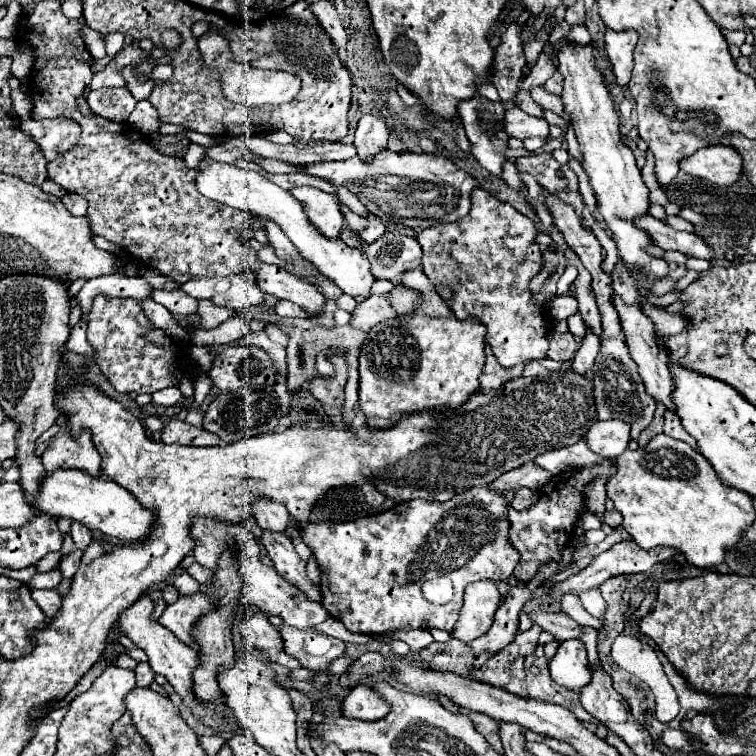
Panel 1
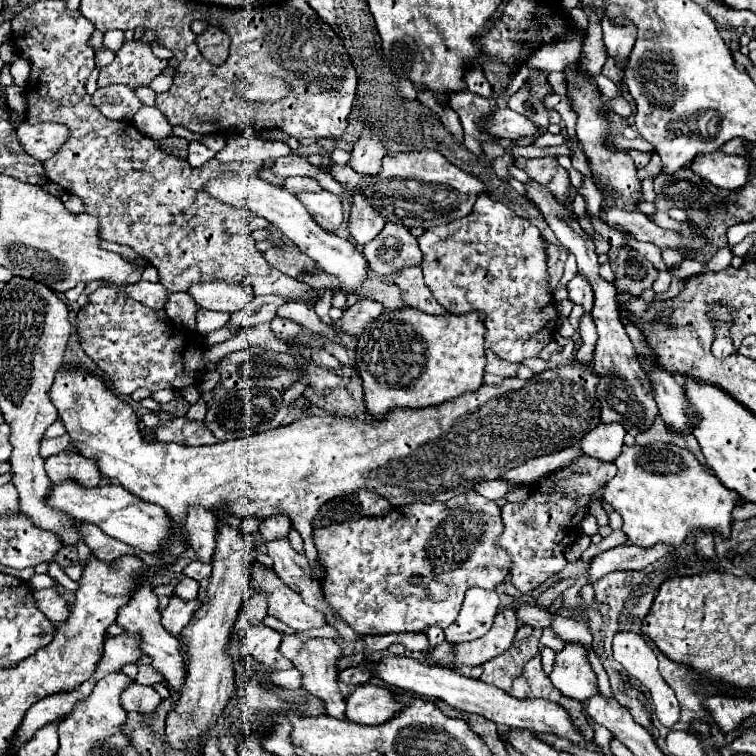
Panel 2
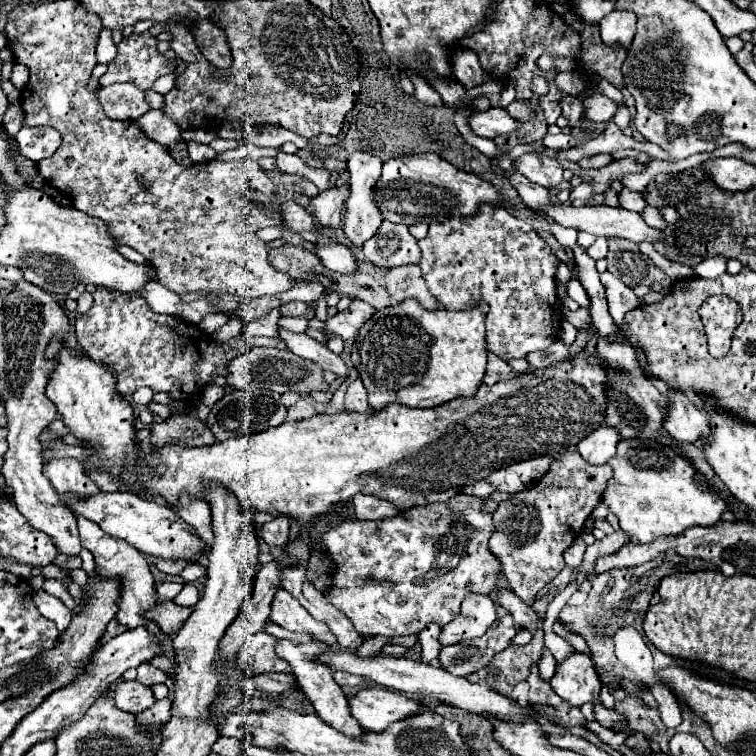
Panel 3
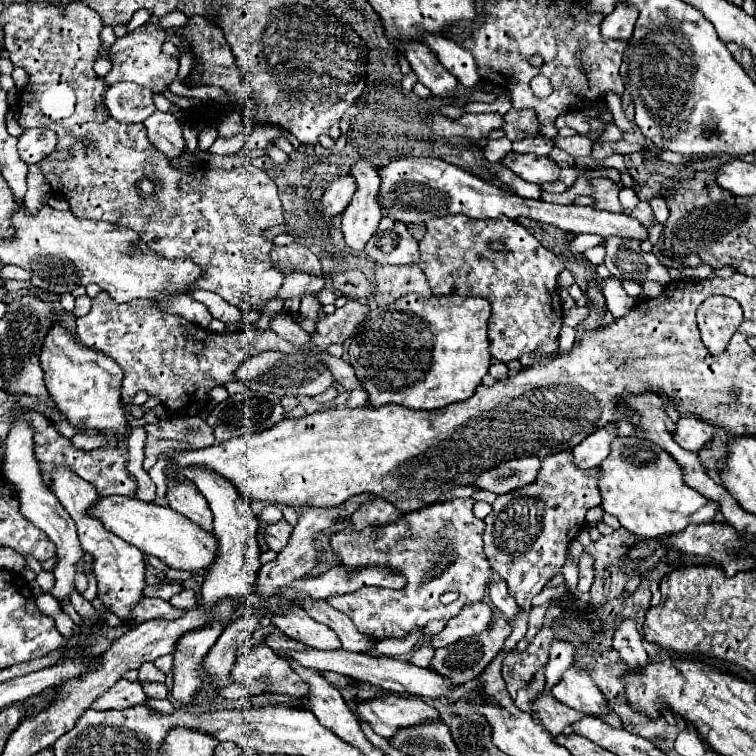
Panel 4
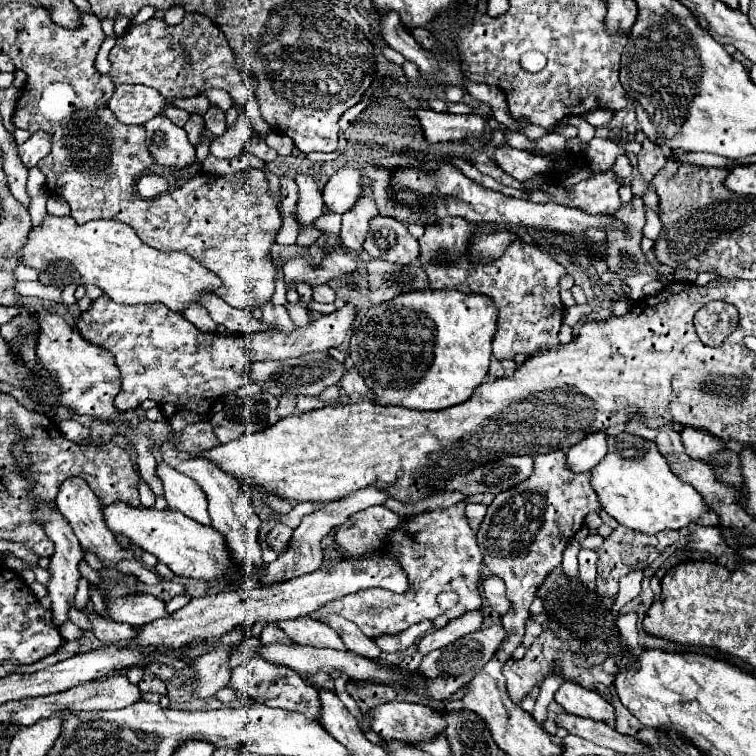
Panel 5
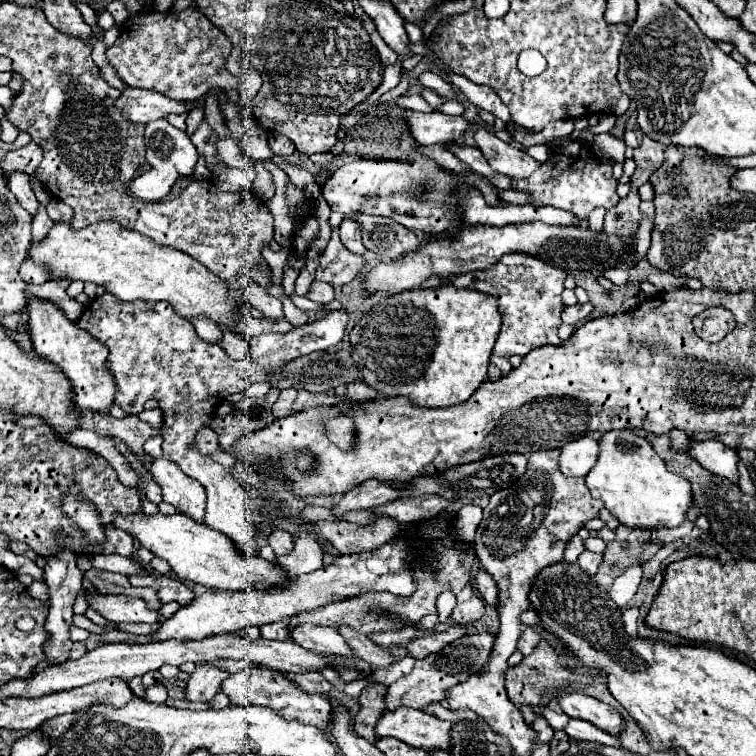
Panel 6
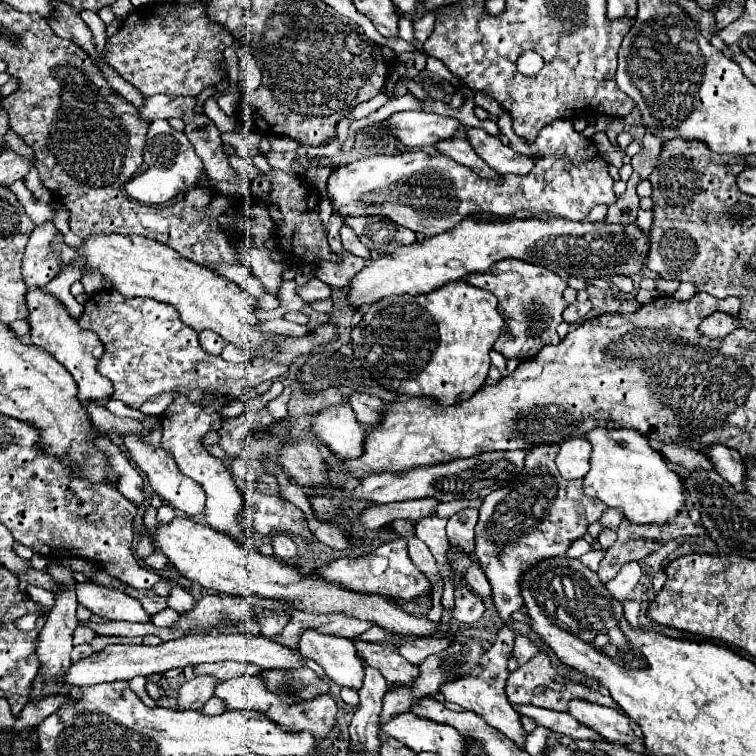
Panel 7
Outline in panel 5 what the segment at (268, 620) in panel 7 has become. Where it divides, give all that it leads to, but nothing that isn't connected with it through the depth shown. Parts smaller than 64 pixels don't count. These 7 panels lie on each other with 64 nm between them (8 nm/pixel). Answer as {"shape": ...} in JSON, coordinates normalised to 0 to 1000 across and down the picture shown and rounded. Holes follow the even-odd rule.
{"shape":[[[354,825],[354,828],[347,833],[344,849],[347,849],[347,852],[389,852],[365,825]]]}

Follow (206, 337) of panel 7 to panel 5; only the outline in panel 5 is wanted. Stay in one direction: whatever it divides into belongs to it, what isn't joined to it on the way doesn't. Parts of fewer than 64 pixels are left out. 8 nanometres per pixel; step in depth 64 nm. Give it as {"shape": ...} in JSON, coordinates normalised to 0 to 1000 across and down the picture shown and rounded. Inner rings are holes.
{"shape":[[[249,402],[249,407],[243,407],[243,421],[251,423],[262,437],[275,440],[286,440],[286,429],[279,425],[272,409],[267,402]]]}

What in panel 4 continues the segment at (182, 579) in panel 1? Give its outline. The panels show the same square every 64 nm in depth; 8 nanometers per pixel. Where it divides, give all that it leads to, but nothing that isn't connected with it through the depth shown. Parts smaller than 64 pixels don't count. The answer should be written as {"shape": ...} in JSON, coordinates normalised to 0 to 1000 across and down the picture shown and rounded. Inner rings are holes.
{"shape":[[[241,780],[238,786],[225,791],[225,799],[233,804],[254,804],[259,799],[259,783],[257,780]]]}

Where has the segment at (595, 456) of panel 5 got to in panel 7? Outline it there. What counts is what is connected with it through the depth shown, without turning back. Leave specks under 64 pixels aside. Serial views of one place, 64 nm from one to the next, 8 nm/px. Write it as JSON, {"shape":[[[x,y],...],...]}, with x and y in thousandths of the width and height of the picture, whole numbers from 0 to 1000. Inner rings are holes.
{"shape":[[[757,579],[746,585],[735,603],[735,614],[743,632],[749,635],[772,632],[780,619],[780,601],[783,601],[783,587],[778,587],[775,579]]]}

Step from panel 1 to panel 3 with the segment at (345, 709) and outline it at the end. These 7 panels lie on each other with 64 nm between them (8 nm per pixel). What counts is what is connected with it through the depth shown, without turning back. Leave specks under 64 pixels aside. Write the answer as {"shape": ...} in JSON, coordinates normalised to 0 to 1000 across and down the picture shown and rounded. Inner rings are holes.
{"shape":[[[481,910],[463,923],[463,944],[481,966],[511,966],[519,955],[534,952],[561,937],[550,926],[511,910]]]}

